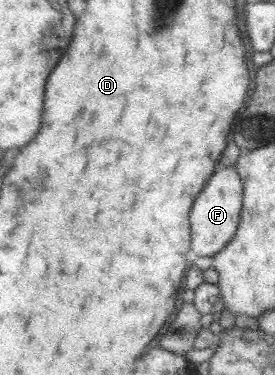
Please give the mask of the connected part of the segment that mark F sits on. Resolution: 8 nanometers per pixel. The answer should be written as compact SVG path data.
M218 161L200 193L194 198L189 211L191 249L198 257L212 257L232 239L238 227L243 198L242 180L234 167Z

